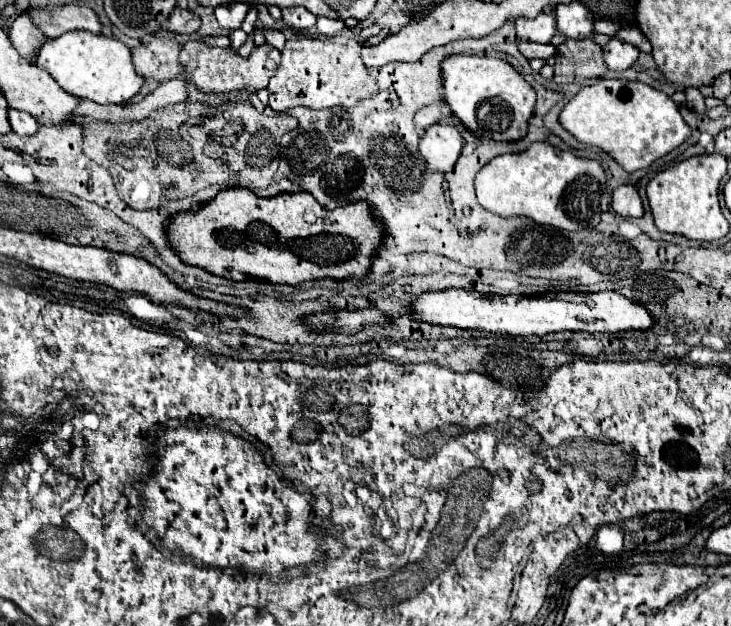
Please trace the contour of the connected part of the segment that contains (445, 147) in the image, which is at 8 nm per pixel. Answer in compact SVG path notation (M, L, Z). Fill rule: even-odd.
M435 124L429 126L419 140L419 154L427 162L429 170L449 172L455 166L463 144L465 140L457 126Z

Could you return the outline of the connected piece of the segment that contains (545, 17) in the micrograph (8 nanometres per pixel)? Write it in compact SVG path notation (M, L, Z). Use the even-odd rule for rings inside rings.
M539 14L533 20L517 18L515 20L515 30L517 30L517 36L521 40L549 44L553 34L555 34L555 18L553 18L553 14Z

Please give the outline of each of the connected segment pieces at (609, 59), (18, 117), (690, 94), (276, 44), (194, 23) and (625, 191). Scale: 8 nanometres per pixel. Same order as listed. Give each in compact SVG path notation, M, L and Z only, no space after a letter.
M611 40L603 46L603 58L609 70L627 70L637 62L639 50L627 42Z
M9 108L9 124L11 124L13 132L17 132L19 136L31 136L39 128L39 122L35 118L31 118L27 112L19 112L19 110L11 110L11 108Z
M687 88L685 90L685 96L687 96L687 108L699 112L699 114L705 114L705 98L703 94L699 92L699 88Z
M265 30L263 34L265 34L267 44L271 44L273 48L281 50L281 48L285 46L285 36L283 36L283 32L279 32L279 30Z
M175 8L169 16L167 30L171 30L173 34L195 34L199 30L199 26L201 26L201 20L195 12Z
M623 184L613 192L611 206L621 218L641 218L643 216L641 198L639 198L635 186L631 186L631 184Z

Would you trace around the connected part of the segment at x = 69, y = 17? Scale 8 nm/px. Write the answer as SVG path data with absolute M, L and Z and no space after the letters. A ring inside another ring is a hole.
M67 4L63 6L63 10L55 12L51 24L43 26L47 38L59 38L63 32L71 32L71 30L89 30L93 34L101 34L101 20L87 6Z

